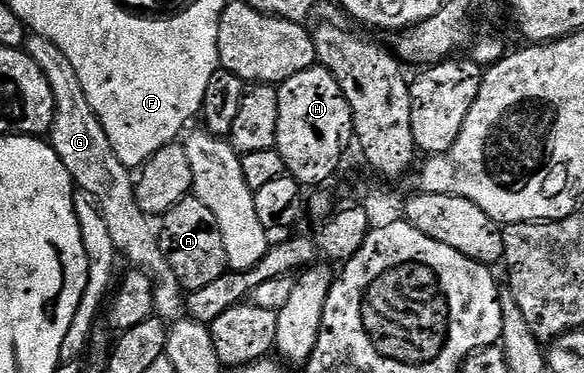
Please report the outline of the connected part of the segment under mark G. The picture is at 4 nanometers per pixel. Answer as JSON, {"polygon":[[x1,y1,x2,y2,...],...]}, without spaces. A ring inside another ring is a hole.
{"polygon":[[28,35,25,51,45,74,49,88,53,90,55,102,55,118,51,123,49,143,54,148,57,158,65,162,65,170,69,170,72,181,80,193,88,196,95,211,101,214,105,222,105,230,109,230,109,238,132,260,136,269,142,270,152,277,155,285,155,312,167,318,170,312,182,313,185,308,183,287,175,281,173,270,161,250,159,234,152,217,146,216,137,202,135,193,136,181,132,169,126,168,113,154,113,146,109,146,109,134,101,126,97,114,93,114,93,106,89,106,89,98,85,98,85,90,77,78,77,70,73,70,73,62,61,54,61,46,53,46,49,38]]}

